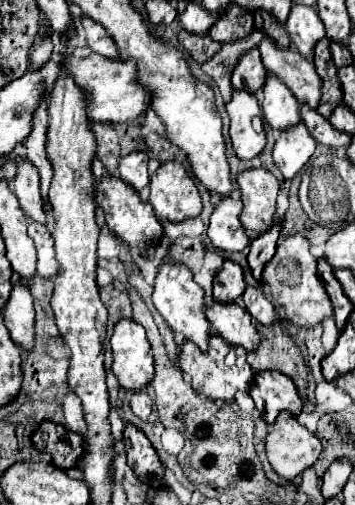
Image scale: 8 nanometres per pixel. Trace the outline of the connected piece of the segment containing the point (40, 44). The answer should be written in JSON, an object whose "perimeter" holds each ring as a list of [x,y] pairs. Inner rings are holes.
{"perimeter":[[[45,21],[39,23],[39,33],[35,37],[35,45],[29,49],[29,65],[31,69],[41,69],[41,65],[45,65],[51,59],[51,37],[49,33],[45,33]]]}

